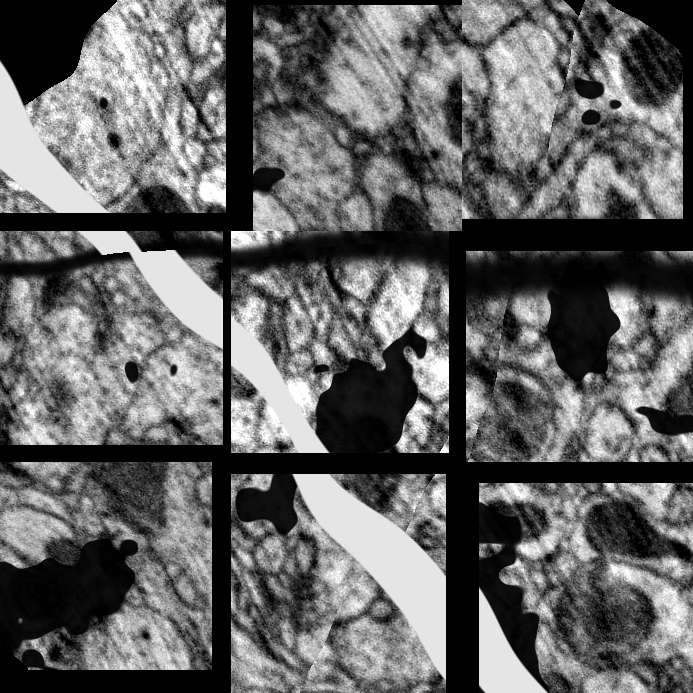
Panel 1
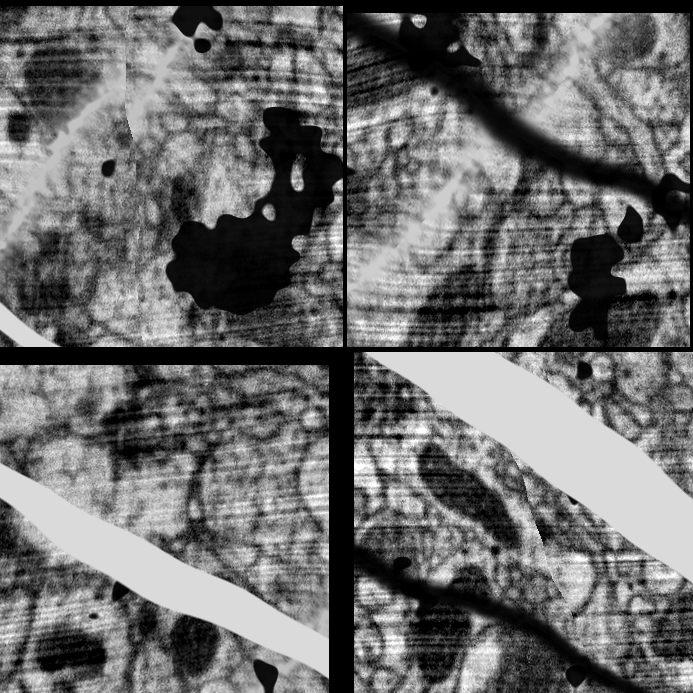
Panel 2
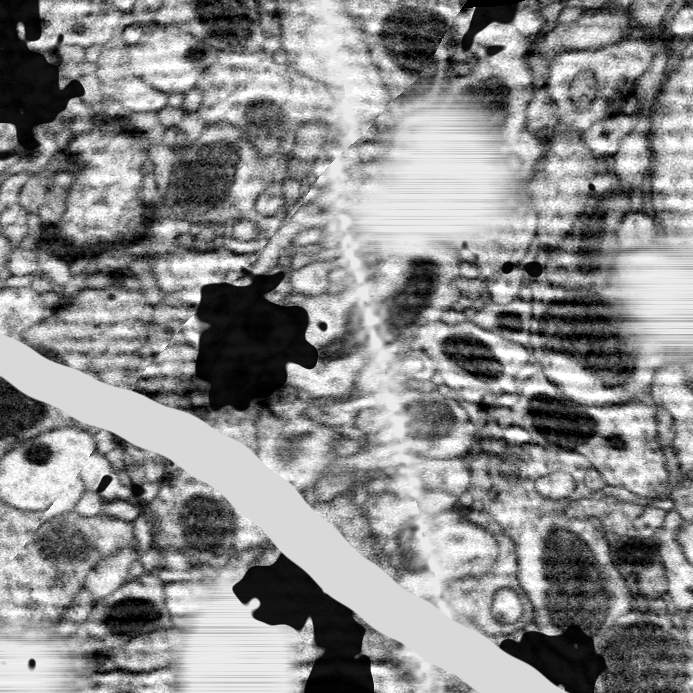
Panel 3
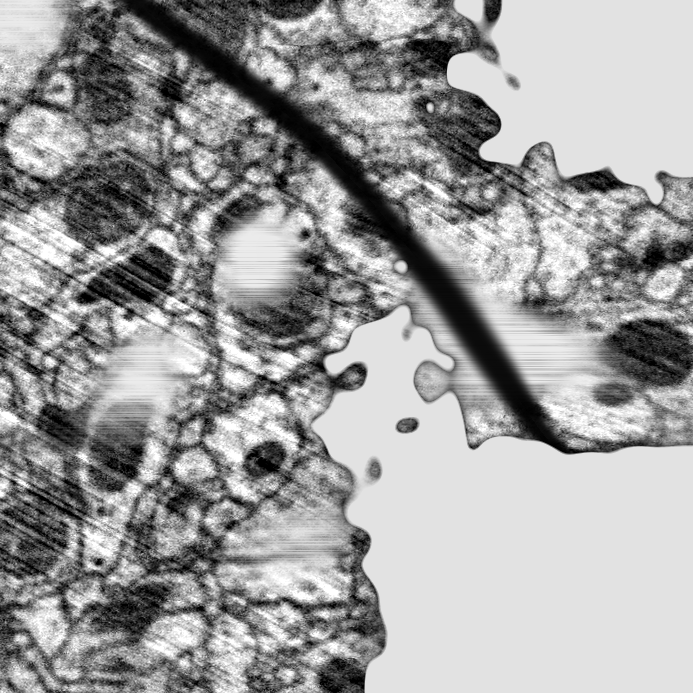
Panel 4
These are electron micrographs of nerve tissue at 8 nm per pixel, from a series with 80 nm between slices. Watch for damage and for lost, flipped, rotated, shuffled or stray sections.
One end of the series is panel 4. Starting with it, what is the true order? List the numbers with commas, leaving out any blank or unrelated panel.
4, 1, 2, 3

